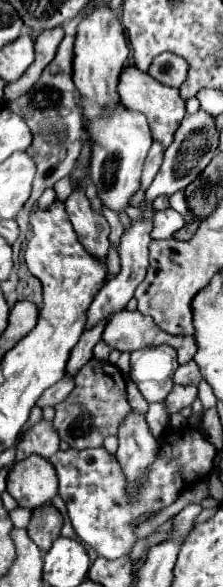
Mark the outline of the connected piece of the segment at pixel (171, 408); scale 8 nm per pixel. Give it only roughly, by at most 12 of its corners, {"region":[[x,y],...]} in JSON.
{"region":[[176,385],[164,401],[168,415],[180,413],[198,397],[194,385]]}

